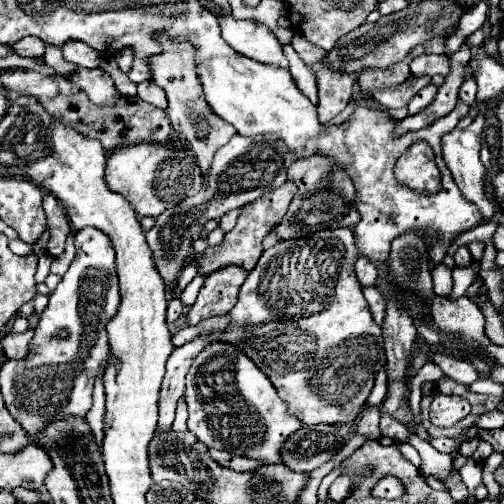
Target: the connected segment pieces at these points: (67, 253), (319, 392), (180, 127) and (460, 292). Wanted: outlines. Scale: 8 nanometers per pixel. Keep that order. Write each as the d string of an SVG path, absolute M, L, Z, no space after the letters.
M70 234L68 242L66 242L66 250L64 250L64 254L52 258L52 268L50 268L50 272L62 276L62 274L68 270L72 258L74 258L74 238L72 238L72 234Z
M338 228L316 236L310 244L306 240L282 240L260 256L240 288L238 302L230 310L232 324L224 334L174 348L160 390L158 432L170 430L192 360L214 338L232 342L248 354L272 380L288 412L302 424L348 424L356 420L374 386L376 372L386 364L382 330L374 324L354 274L358 260L354 232Z
M164 30L156 32L154 40L158 40L158 44L162 46L162 52L150 56L150 60L148 60L152 80L166 92L166 98L168 98L166 114L172 122L172 128L178 134L178 140L194 152L196 162L202 170L202 176L206 176L216 150L220 146L224 146L226 142L230 142L230 138L236 134L236 130L232 128L232 124L226 124L224 120L214 116L214 112L210 112L210 106L206 104L206 98L202 96L202 82L198 80L196 66L194 66L196 48L190 42L170 38Z
M474 260L468 268L454 268L452 271L453 288L448 296L448 300L458 300L460 296L464 296L468 287L474 282L478 276L479 264Z

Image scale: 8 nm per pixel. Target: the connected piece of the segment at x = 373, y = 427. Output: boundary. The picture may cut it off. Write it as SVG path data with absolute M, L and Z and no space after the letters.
M366 408L356 424L356 432L362 434L362 436L368 436L370 440L380 440L382 438L382 432L380 432L380 412L378 408Z

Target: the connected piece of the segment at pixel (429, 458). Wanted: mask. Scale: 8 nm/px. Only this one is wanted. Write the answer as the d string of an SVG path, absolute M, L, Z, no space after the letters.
M412 436L410 444L418 450L422 464L420 464L420 472L424 476L432 476L438 480L448 480L452 476L452 456L450 454L442 454L438 450L434 450L426 440Z

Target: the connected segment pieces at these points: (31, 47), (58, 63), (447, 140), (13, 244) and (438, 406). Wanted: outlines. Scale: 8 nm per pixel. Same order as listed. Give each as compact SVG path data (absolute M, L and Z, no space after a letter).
M30 38L30 40L22 40L20 42L24 48L24 56L38 56L44 52L44 42L40 38Z
M46 44L46 54L44 54L44 58L46 58L46 64L56 72L56 74L70 74L72 70L74 70L74 64L70 64L70 62L66 62L64 60L64 56L62 56L62 50L58 48L58 46L54 46L54 44Z
M480 114L476 116L476 120L466 130L454 128L452 132L448 132L442 138L442 154L444 154L444 162L450 168L450 172L454 176L454 182L460 188L462 196L478 206L478 210L480 210L484 220L490 220L494 216L494 204L486 196L486 188L484 188L486 168L480 162L480 146L482 146L482 132L484 132L484 128L486 128L486 122L484 122L484 118Z
M20 239L10 240L8 246L18 256L28 256L34 253L33 246Z
M424 382L422 384L424 396L432 398L430 406L430 422L438 428L454 426L458 420L470 414L470 404L460 396L444 396L438 392L436 382Z

